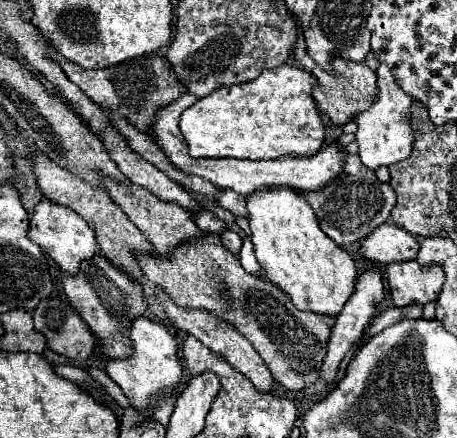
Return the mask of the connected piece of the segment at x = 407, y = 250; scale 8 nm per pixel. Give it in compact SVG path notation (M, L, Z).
M395 224L377 226L367 240L361 242L361 256L373 266L385 266L391 262L415 260L419 252L417 236L397 228Z

